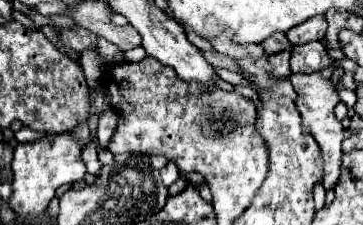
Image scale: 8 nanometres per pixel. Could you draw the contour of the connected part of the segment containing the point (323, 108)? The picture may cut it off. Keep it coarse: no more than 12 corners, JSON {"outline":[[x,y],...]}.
{"outline":[[291,75],[305,133],[323,153],[325,189],[341,167],[343,125],[329,79]]}

